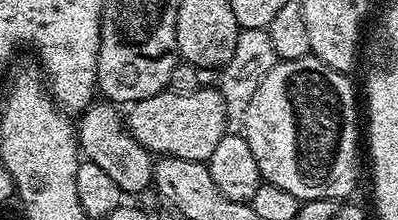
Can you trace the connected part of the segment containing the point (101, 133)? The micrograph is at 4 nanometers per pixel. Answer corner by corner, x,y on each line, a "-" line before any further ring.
100,99
88,106
78,117
76,140
81,154
90,163
95,163
102,171
106,171
113,183
118,183
121,194
140,193
144,188
153,184
152,167
153,154
143,149
122,124
122,117
118,114
117,106
107,100

